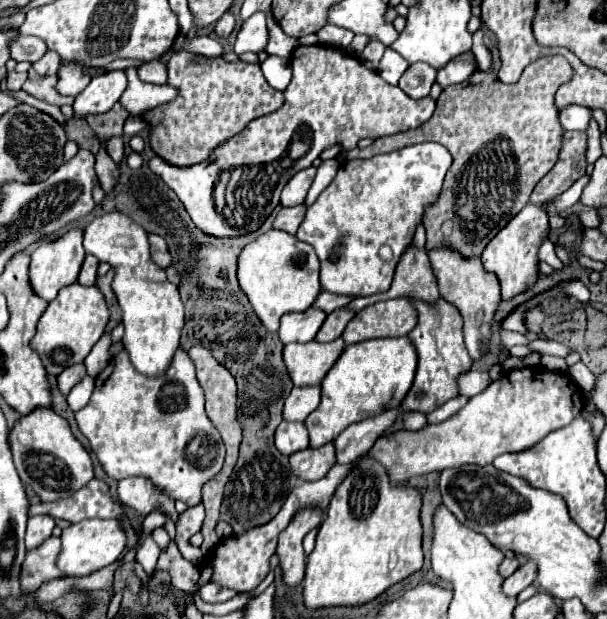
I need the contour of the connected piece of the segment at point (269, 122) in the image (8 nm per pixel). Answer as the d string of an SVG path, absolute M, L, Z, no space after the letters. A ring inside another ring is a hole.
M300 45L292 53L292 69L294 69L294 77L284 91L284 97L286 97L284 107L280 107L280 111L274 111L272 115L264 115L264 117L248 123L248 127L244 129L244 135L236 135L236 139L230 139L228 143L220 145L212 153L212 159L208 159L208 163L180 169L180 167L172 167L172 165L164 163L160 157L152 157L148 161L150 171L154 171L178 195L178 199L182 201L184 209L188 211L192 223L196 223L196 227L204 235L224 239L224 237L240 237L240 235L254 233L256 229L260 229L260 225L266 221L266 217L280 203L280 191L284 189L284 185L298 171L310 167L312 161L326 147L342 145L342 149L348 151L348 149L356 147L358 141L364 137L378 139L378 137L386 137L386 135L414 129L414 127L422 125L424 121L428 121L434 113L434 107L436 107L436 103L430 97L424 97L418 101L410 99L400 87L388 85L378 73L366 69L350 53L346 53L342 49L332 49L328 45L308 45L308 47ZM296 133L310 133L310 143L308 143L308 151L292 163L292 159L288 157L288 149L290 149L290 143Z

